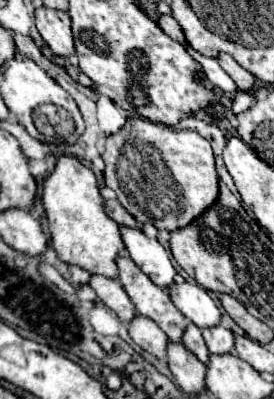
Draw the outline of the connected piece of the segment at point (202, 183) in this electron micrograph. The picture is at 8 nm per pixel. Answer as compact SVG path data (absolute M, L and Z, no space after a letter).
M128 118L120 132L106 138L104 182L116 192L120 204L138 220L150 222L158 230L176 230L188 226L206 208L218 200L218 174L210 140L204 140L192 130L174 130L164 124L154 124L146 118Z

